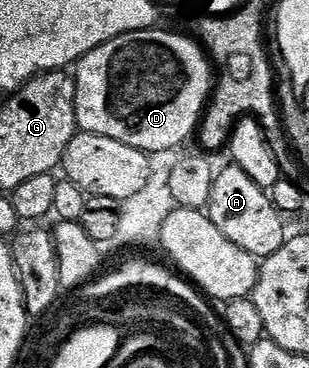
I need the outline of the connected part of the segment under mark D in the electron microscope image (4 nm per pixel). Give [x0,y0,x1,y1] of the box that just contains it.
[72,28,212,155]

